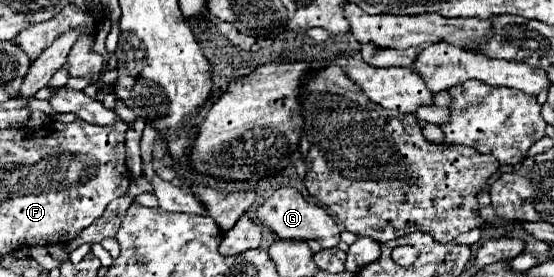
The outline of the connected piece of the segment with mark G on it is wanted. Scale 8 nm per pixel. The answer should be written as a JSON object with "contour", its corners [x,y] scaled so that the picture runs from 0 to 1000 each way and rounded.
{"contour":[[[507,675],[500,682],[468,755],[464,755],[464,783],[468,798],[475,798],[493,841],[500,841],[507,863],[569,863],[572,877],[579,877],[579,892],[597,899],[608,892],[612,877],[612,819],[601,798],[601,783],[576,740],[554,733],[551,711],[529,682],[529,675]]]}

